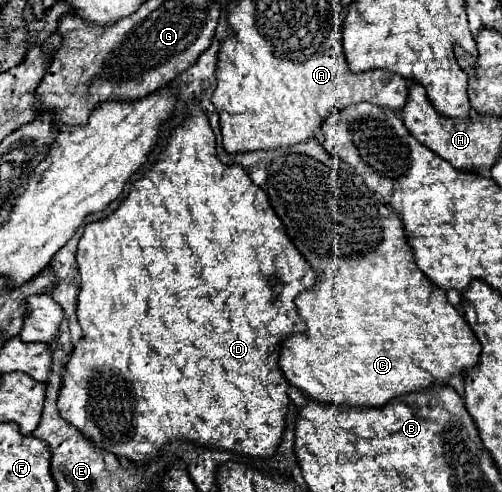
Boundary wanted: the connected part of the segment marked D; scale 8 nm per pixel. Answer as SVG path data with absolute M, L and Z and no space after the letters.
M198 105L186 107L186 119L182 125L172 129L170 139L160 153L160 159L148 169L130 189L128 197L118 205L114 213L108 217L88 223L86 231L78 243L78 305L76 315L82 327L82 337L74 345L70 359L64 367L64 379L58 395L60 415L78 427L84 435L88 435L102 449L112 451L116 457L124 457L128 461L148 461L142 451L162 451L162 447L172 439L194 441L202 447L210 449L228 449L234 453L250 455L250 457L270 457L276 453L282 431L286 427L284 415L288 411L288 381L284 379L278 367L278 345L284 337L292 333L304 333L306 325L300 319L294 299L298 293L306 291L316 283L316 271L308 265L308 261L300 255L294 243L288 239L286 229L274 209L268 203L268 197L262 187L256 187L244 167L232 163L226 165L216 157L214 149L214 133L208 125L204 111Z

